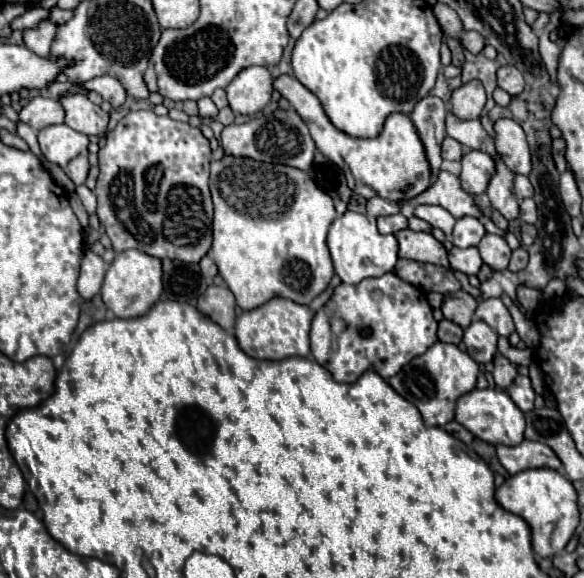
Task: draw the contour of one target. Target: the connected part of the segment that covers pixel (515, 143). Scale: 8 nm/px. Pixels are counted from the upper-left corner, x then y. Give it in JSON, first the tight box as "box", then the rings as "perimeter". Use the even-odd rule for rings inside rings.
{"box":[493,117,531,175],"perimeter":[[[501,117],[493,125],[493,141],[495,141],[495,151],[501,157],[501,161],[513,171],[527,175],[531,171],[531,155],[527,147],[525,133],[521,125],[513,119]]]}

